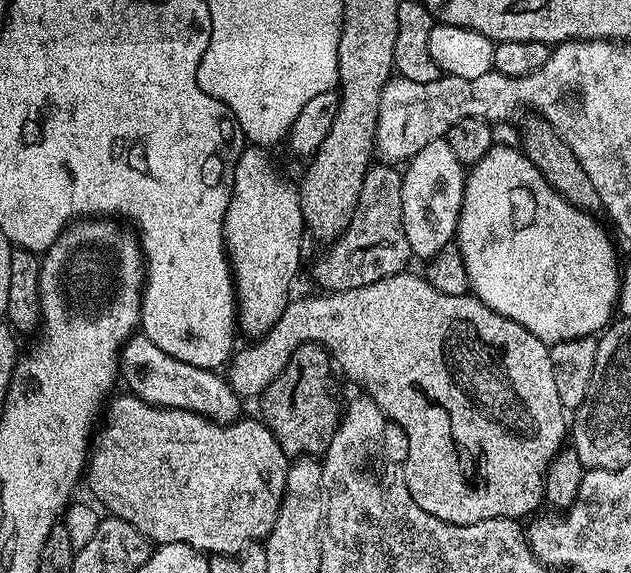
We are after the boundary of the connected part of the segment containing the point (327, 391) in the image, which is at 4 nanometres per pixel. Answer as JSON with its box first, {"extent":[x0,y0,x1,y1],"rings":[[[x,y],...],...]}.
{"extent":[259,342,342,458],"rings":[[[306,342],[292,351],[282,374],[259,397],[259,415],[289,458],[319,457],[338,430],[342,404],[332,393],[332,372],[334,361],[328,349],[323,344]]]}

